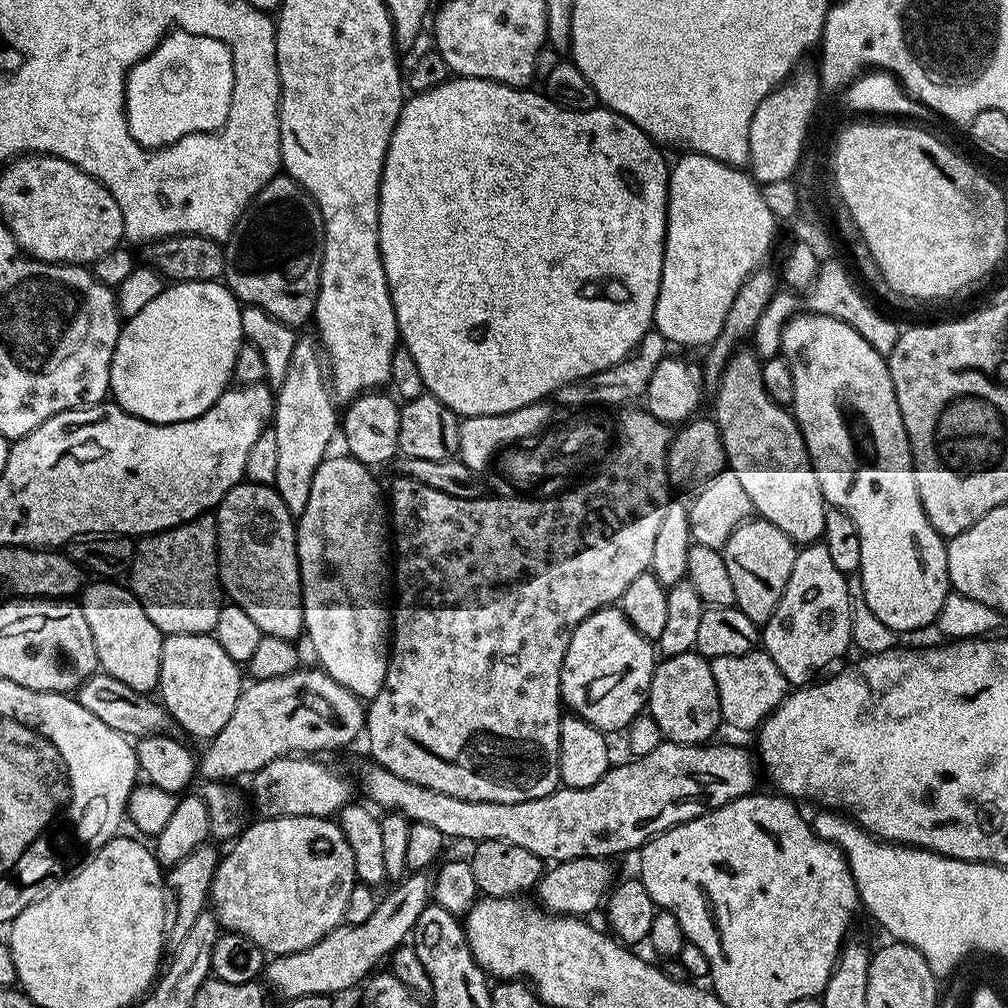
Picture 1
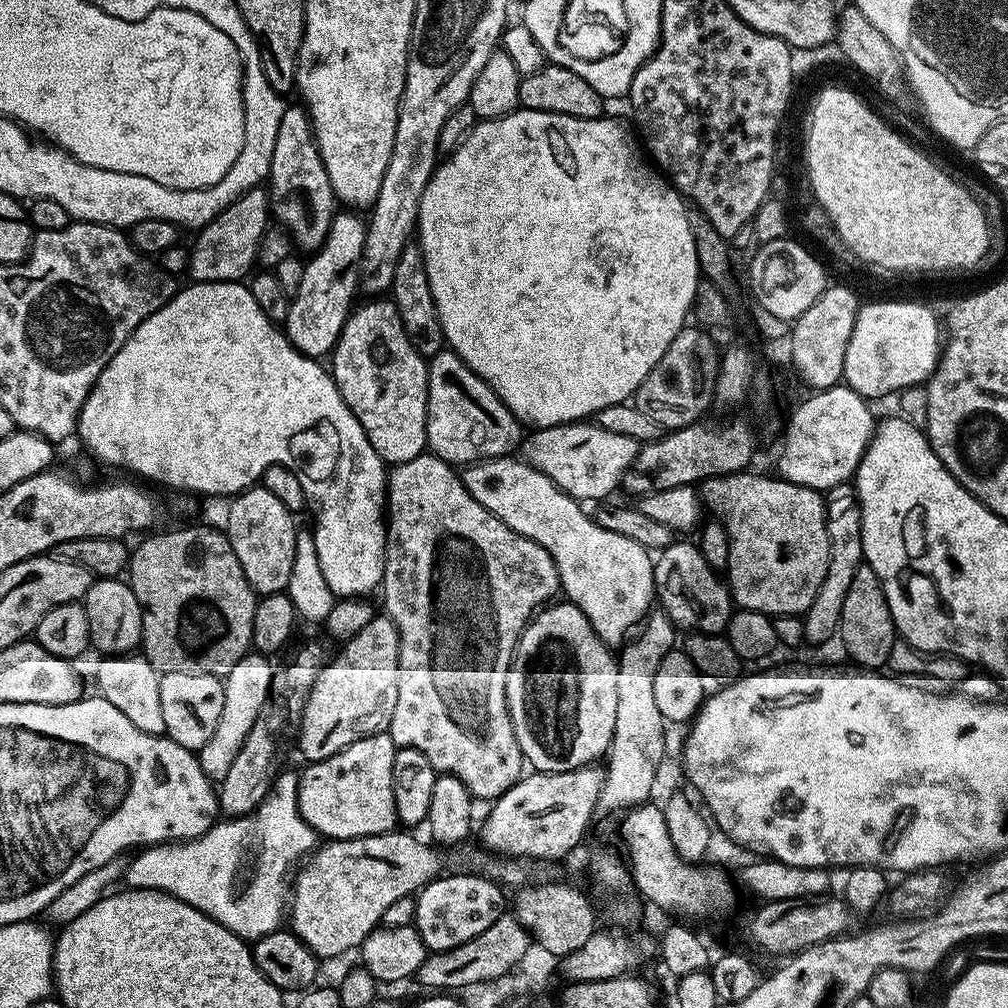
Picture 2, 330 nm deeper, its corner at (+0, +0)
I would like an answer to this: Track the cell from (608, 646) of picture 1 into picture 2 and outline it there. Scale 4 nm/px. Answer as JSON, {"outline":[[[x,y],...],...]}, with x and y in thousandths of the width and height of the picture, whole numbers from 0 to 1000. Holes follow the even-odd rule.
{"outline":[[[502,451],[473,456],[456,468],[456,477],[486,510],[502,518],[514,531],[534,538],[548,551],[559,590],[563,590],[561,592],[581,609],[600,639],[614,640],[624,630],[623,622],[634,620],[648,602],[651,589],[648,549],[629,538],[629,534],[593,522],[584,509],[582,512],[575,505],[576,497],[561,490],[519,454],[508,455]]]}

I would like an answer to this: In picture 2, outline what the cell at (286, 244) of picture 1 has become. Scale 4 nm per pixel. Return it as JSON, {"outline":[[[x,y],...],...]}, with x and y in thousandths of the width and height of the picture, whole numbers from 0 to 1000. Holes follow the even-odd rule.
{"outline":[[[301,105],[282,108],[280,122],[276,125],[276,137],[272,140],[272,157],[268,161],[264,189],[273,221],[289,234],[291,243],[295,247],[303,246],[306,252],[317,246],[334,212],[335,199],[327,185],[323,165],[313,148],[306,108]]]}

